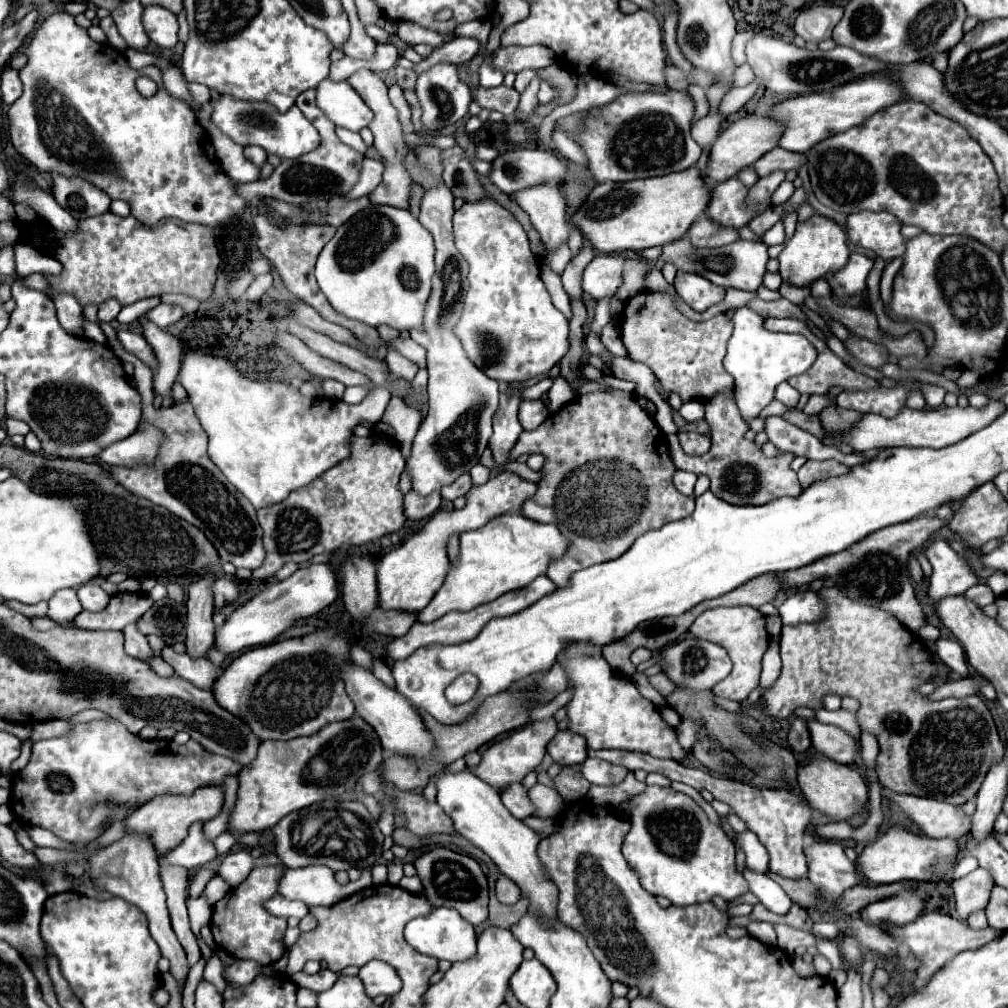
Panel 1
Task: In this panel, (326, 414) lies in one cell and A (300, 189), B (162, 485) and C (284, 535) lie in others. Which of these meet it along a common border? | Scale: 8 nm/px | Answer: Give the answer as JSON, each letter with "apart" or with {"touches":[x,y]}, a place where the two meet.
{"A":"apart","B":{"touches":[214,462]},"C":{"touches":[313,479]}}

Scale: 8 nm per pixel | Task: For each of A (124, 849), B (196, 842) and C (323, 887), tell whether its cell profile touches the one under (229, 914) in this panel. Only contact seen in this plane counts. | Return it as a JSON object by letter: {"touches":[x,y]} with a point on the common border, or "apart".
{"A":"apart","B":"apart","C":{"touches":[278,880]}}

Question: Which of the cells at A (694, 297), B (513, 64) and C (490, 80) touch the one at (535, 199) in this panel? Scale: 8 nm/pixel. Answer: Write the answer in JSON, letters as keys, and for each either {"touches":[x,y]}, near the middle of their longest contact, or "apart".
{"A":"apart","B":"apart","C":"apart"}

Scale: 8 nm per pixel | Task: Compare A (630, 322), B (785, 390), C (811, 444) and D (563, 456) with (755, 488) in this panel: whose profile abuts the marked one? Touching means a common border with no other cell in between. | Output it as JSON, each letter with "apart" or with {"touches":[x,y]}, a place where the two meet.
{"A":{"touches":[718,392]},"B":"apart","C":{"touches":[789,452]},"D":{"touches":[669,453]}}

